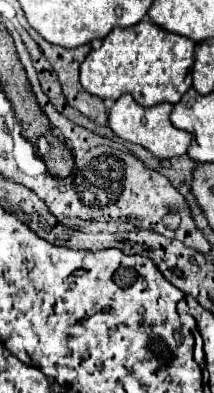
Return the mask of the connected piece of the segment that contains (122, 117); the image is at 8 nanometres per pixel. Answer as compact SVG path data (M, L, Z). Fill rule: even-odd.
M123 95L119 101L115 101L115 105L109 111L109 127L121 139L125 139L129 143L143 145L145 149L149 149L159 159L177 157L177 155L187 153L193 135L173 127L173 123L169 121L171 109L173 109L171 103L159 103L159 105L153 105L153 107L143 107L131 95Z

